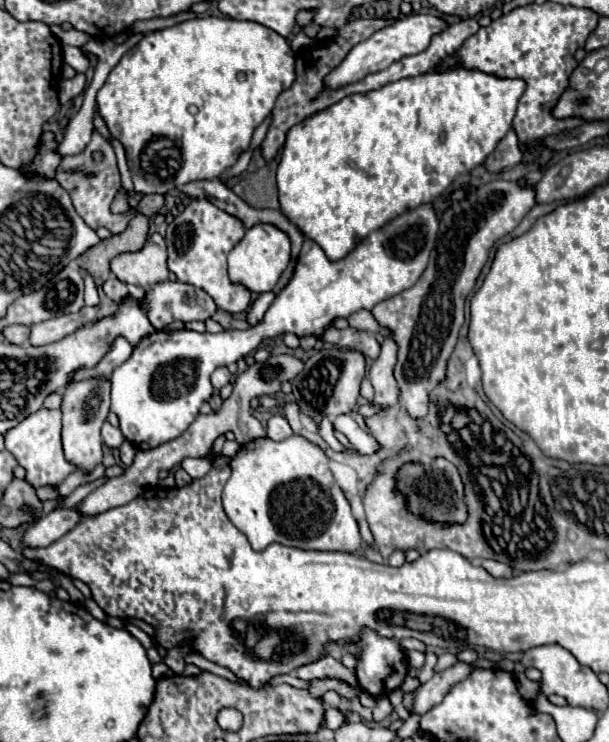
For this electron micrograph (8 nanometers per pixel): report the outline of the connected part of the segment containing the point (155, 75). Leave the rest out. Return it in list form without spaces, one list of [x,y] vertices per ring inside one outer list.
[[[196,17],[144,35],[110,71],[96,103],[110,133],[126,149],[134,191],[140,195],[168,193],[196,179],[216,179],[224,169],[232,167],[238,155],[248,149],[254,129],[274,109],[276,97],[294,79],[294,51],[276,31],[254,21]]]

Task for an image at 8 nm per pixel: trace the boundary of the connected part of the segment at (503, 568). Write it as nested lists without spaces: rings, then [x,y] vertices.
[[[474,559],[472,563],[474,563],[474,565],[484,567],[490,575],[496,575],[496,577],[512,577],[512,567],[510,567],[510,565],[506,565],[506,563],[490,561],[490,559]]]

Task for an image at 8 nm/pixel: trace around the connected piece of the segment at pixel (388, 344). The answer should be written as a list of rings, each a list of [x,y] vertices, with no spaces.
[[[386,337],[384,343],[382,343],[382,353],[380,357],[372,363],[370,367],[370,381],[374,385],[374,401],[372,405],[368,407],[358,407],[358,413],[368,417],[368,415],[374,415],[378,407],[388,407],[388,405],[394,405],[398,403],[398,397],[400,397],[400,387],[396,387],[396,379],[392,375],[396,367],[396,343],[394,339]]]

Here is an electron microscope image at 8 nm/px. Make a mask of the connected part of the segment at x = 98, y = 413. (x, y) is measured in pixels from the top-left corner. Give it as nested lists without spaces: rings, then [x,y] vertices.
[[[82,379],[66,387],[62,397],[62,443],[64,455],[80,469],[90,471],[102,461],[100,429],[110,413],[110,381],[108,379]]]

